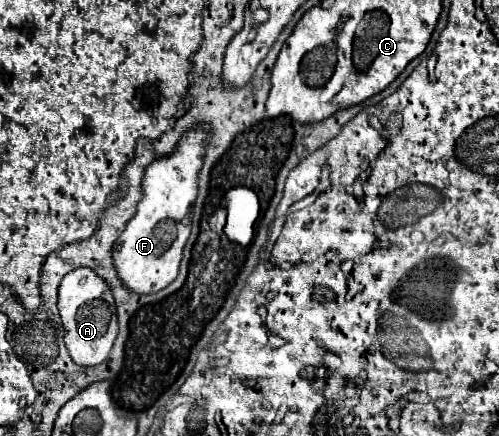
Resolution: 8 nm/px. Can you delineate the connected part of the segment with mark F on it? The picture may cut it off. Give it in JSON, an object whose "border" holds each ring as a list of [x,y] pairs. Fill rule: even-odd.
{"border":[[[197,122],[179,138],[171,154],[159,156],[147,166],[141,182],[137,212],[127,222],[113,250],[117,276],[127,288],[139,294],[157,292],[171,284],[179,274],[183,246],[191,232],[191,224],[183,224],[183,218],[191,212],[191,206],[199,194],[199,172],[203,168],[203,158],[211,138],[211,124]]]}

